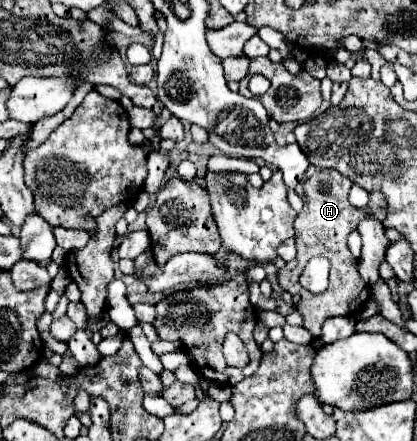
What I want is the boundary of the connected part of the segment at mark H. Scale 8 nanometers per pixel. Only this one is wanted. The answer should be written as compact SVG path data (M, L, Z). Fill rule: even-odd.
M314 166L308 168L306 176L308 176L308 180L302 182L302 192L300 192L300 184L296 188L296 192L304 200L304 208L300 210L300 214L294 220L296 242L298 242L298 266L294 270L278 270L276 276L278 276L278 284L282 290L286 290L290 294L300 294L300 302L296 304L296 310L304 316L304 328L314 338L318 338L320 328L326 318L354 316L358 312L358 308L370 298L370 288L358 276L358 264L356 264L356 258L352 256L352 252L348 250L346 240L348 240L348 234L358 228L358 222L366 214L374 214L378 220L384 220L386 218L386 202L384 202L384 194L380 194L378 190L372 190L370 204L366 208L354 208L348 200L352 182L346 176L338 174L336 170L322 170L322 168L314 168ZM320 254L330 260L330 286L322 294L312 294L298 284L298 276L302 274L302 268L306 266L306 262L312 256L320 256Z

